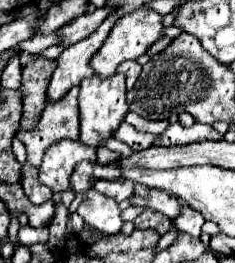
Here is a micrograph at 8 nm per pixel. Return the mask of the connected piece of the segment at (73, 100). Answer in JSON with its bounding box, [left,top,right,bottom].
[17,87,79,167]

